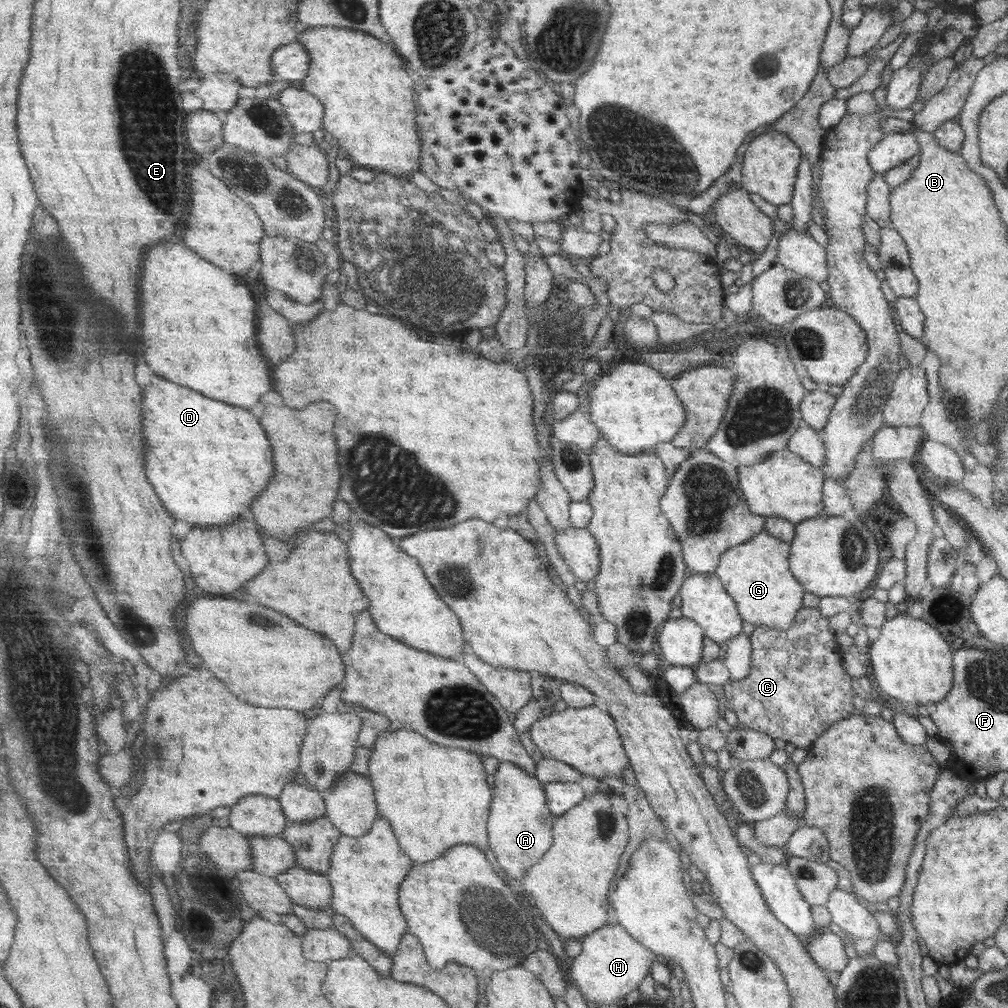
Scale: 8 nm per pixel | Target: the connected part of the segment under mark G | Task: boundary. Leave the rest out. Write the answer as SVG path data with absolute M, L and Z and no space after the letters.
M763 530L749 541L726 550L714 572L737 604L741 618L755 628L766 626L786 630L792 625L796 613L803 608L805 591L789 570L790 549L790 543Z

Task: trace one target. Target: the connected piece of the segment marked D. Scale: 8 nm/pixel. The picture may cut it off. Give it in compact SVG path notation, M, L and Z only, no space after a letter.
M152 373L149 378L149 383L144 390L144 416L145 416L145 435L147 438L147 474L150 474L150 482L153 483L157 493L164 500L165 507L178 516L180 520L188 520L196 526L226 526L233 524L241 518L249 518L252 516L254 502L260 494L264 494L268 490L268 486L274 480L276 474L276 464L274 464L274 450L268 438L268 432L264 430L264 426L260 424L260 420L252 414L252 410L244 406L234 406L233 403L222 402L221 399L210 398L209 395L202 394L189 386L182 386L182 383L172 382L169 379L160 377L156 373Z

